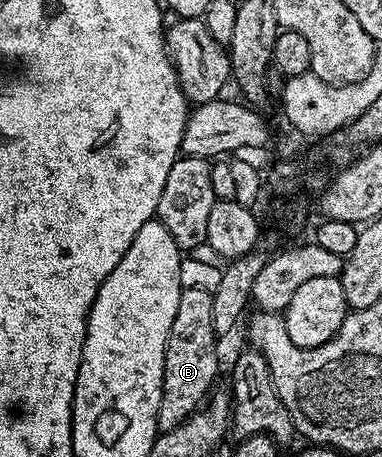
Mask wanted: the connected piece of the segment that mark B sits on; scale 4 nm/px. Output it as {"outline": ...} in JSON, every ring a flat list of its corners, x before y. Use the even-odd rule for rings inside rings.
{"outline":[[184,288,179,295,177,315,165,347,163,368,163,394,159,404,158,432,167,433,185,423,216,388,215,376,219,373,219,349,215,346,217,334,213,327,212,290],[215,385,215,386,214,386]]}

